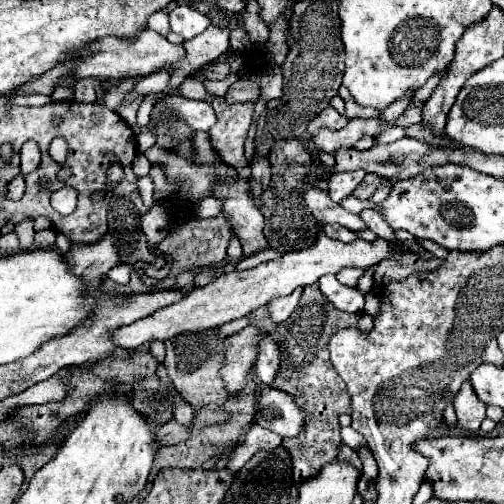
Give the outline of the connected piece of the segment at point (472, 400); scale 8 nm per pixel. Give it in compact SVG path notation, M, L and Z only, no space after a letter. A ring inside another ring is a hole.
M470 382L462 384L458 396L454 396L454 408L462 430L470 433L479 431L482 421L486 418L486 406L474 396L474 388Z

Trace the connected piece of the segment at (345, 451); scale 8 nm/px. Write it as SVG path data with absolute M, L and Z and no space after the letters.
M342 444L342 446L340 446L340 450L338 450L338 460L342 460L342 462L352 462L358 470L362 468L362 466L360 466L362 462L360 462L358 454L356 454L350 446L346 446L346 444Z

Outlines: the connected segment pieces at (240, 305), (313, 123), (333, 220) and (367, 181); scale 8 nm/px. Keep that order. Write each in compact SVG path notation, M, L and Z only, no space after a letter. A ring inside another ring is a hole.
M322 230L318 232L318 242L314 248L303 249L302 251L292 251L286 253L282 258L278 260L270 260L270 262L262 262L258 264L256 268L250 268L250 270L242 270L242 272L228 272L228 274L222 274L218 276L218 280L206 284L206 286L196 286L192 292L186 294L186 298L182 298L180 302L176 304L170 304L146 318L140 318L138 322L130 324L130 326L124 326L124 328L118 328L114 332L114 342L118 342L120 348L138 348L138 346L144 346L152 340L168 340L176 334L182 334L182 332L196 332L196 330L206 330L206 328L218 328L230 320L236 320L236 318L242 318L246 314L250 314L252 310L256 310L258 306L262 304L268 304L272 298L276 296L284 296L284 294L290 294L296 286L308 286L308 284L314 284L320 276L324 274L336 274L342 266L356 266L356 268L368 268L372 264L378 264L380 260L384 258L390 258L392 256L392 248L386 240L376 240L374 244L372 242L364 242L364 240L355 240L351 243L343 243L340 240L332 240L328 238Z
M328 106L328 108L324 108L320 114L316 114L316 116L310 120L310 124L308 124L308 134L312 136L312 134L318 132L318 128L322 128L322 126L332 128L332 130L340 130L340 128L344 128L346 124L348 124L348 118L342 116L342 114L338 114L332 106Z
M310 188L304 194L304 200L306 200L310 212L314 214L314 218L320 224L340 224L340 226L346 226L346 228L350 228L354 232L366 230L366 222L358 214L352 214L346 208L342 208L338 202L334 202L330 198L328 190Z
M366 174L362 184L354 190L354 196L360 200L368 200L378 190L378 186L382 186L384 182L386 182L386 178L378 176L378 174Z

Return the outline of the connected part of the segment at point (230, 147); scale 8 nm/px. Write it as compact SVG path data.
M216 98L212 102L212 108L216 110L218 116L218 122L210 128L210 140L214 144L214 150L228 166L244 168L248 164L244 156L244 140L252 124L254 104L244 102L244 104L224 106L222 100Z

